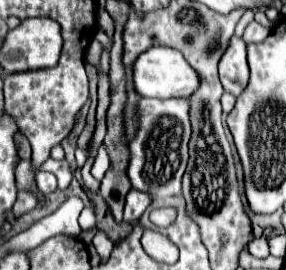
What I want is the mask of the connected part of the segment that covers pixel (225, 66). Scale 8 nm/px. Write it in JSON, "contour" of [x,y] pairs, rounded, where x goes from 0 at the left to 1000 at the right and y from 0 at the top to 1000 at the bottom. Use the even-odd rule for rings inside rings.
{"contour":[[[829,130],[808,137],[794,189],[766,226],[766,293],[794,344],[836,352],[871,293],[871,241],[864,241],[864,174],[857,152]]]}

